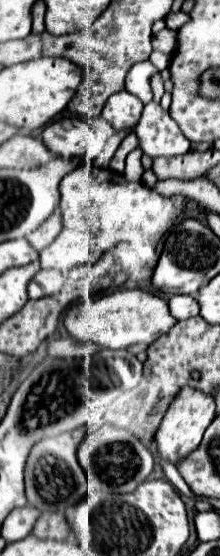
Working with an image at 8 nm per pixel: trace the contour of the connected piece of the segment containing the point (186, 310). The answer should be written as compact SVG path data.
M174 295L174 297L170 297L168 305L170 305L170 315L178 321L196 317L198 311L200 311L196 299L190 297L190 295Z

